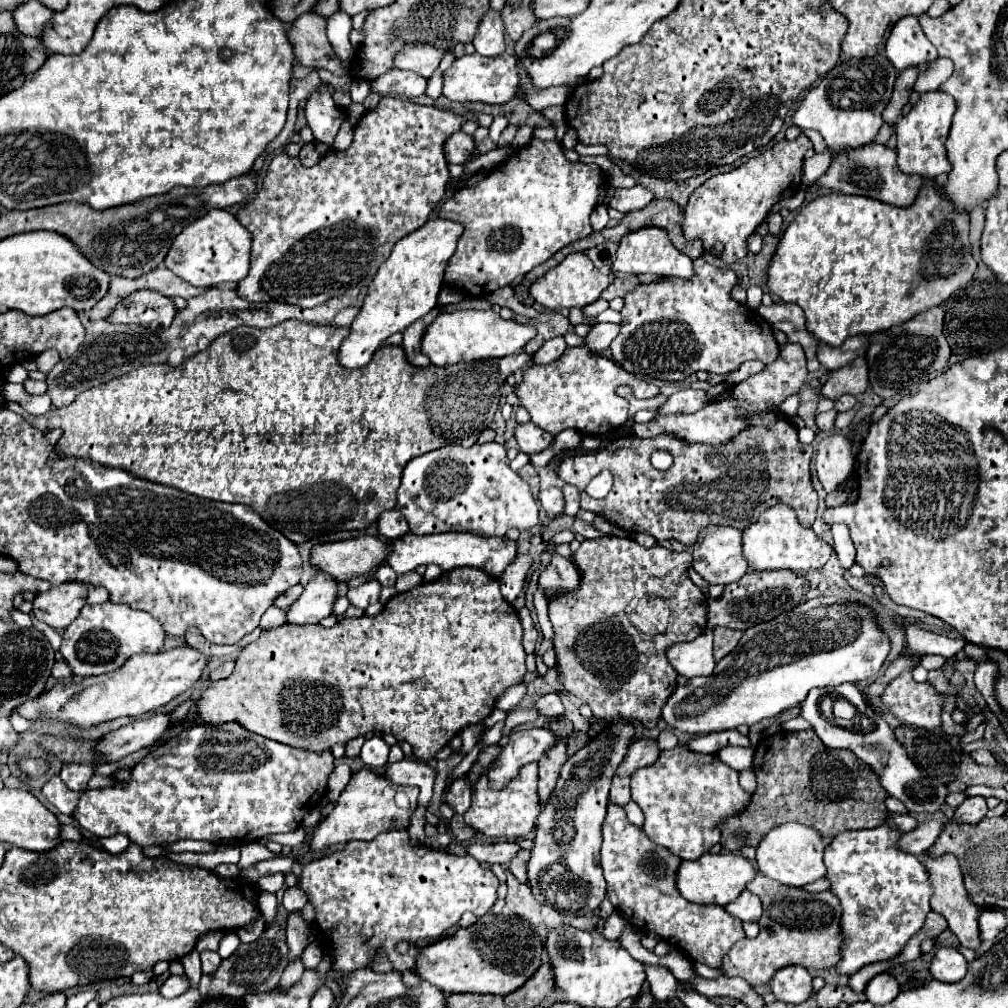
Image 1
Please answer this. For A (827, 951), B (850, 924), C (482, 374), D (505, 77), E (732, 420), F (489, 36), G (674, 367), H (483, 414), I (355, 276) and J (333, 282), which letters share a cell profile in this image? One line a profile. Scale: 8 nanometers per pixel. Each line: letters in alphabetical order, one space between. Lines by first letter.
A
B
C H
D
E
F
G
I J

